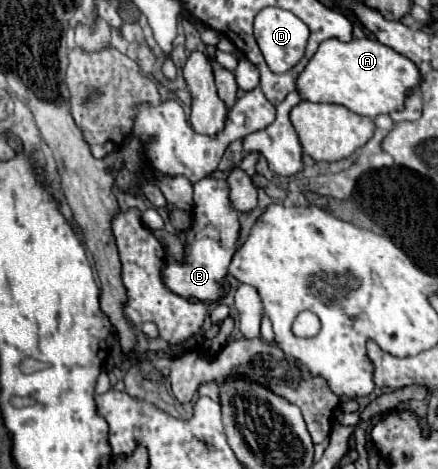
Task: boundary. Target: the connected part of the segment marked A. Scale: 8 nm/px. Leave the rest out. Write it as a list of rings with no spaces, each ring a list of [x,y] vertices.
[[[327,39],[299,75],[297,89],[307,101],[337,103],[357,115],[377,117],[381,113],[401,111],[409,93],[417,91],[421,81],[421,71],[411,59],[379,41],[351,39],[343,43],[339,39]]]

